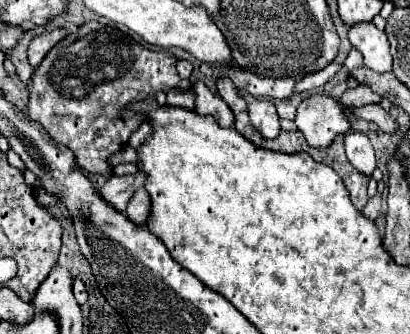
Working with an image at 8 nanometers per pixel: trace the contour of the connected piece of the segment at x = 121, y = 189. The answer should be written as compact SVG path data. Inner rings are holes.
M137 171L135 175L121 175L121 177L111 175L109 181L99 189L99 195L107 203L111 203L117 211L123 213L129 199L133 197L133 193L137 189L141 189L143 185L145 185L145 173L141 173L141 171Z

